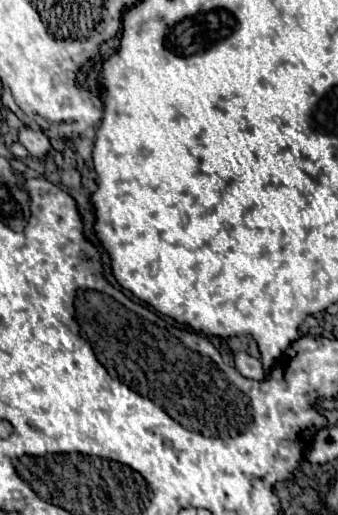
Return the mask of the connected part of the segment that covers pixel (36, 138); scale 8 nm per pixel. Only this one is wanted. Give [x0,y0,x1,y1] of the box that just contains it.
[18,127,50,159]

